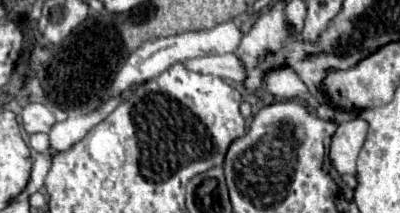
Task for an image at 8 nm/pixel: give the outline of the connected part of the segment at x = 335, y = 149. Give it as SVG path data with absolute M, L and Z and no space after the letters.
M352 119L346 123L338 123L336 133L330 143L330 163L340 175L356 173L356 159L360 147L364 145L368 125L362 119Z

